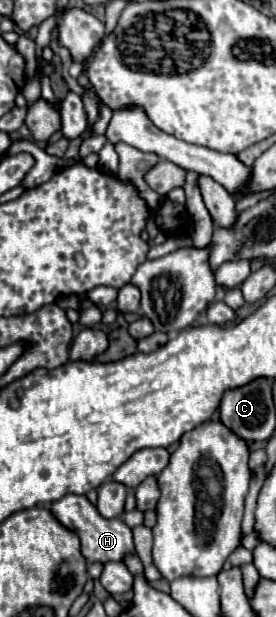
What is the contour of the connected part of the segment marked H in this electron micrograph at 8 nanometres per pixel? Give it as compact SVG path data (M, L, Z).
M68 494L62 500L54 502L50 506L52 514L74 534L78 534L80 542L82 542L82 554L88 562L98 562L98 564L106 564L106 562L120 562L124 560L128 554L134 554L134 542L132 542L132 530L120 520L120 518L102 518L98 514L98 510L88 502L86 496L76 496L76 494Z

